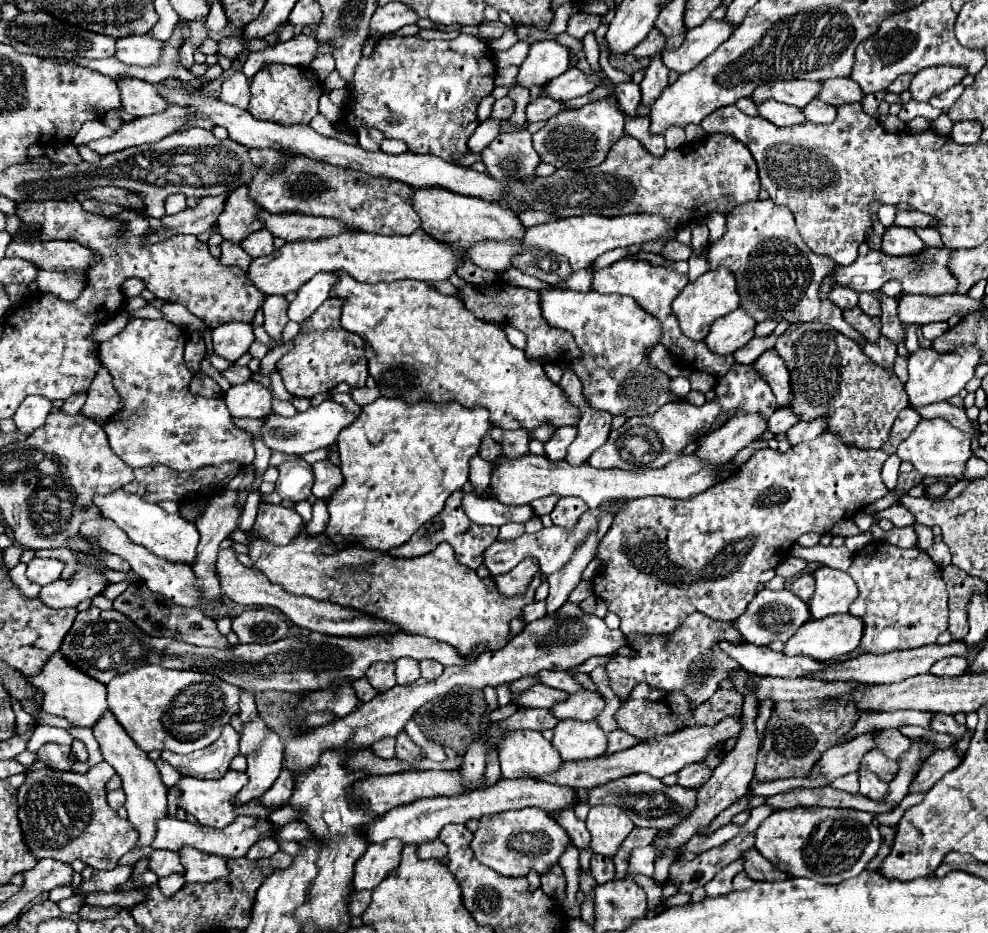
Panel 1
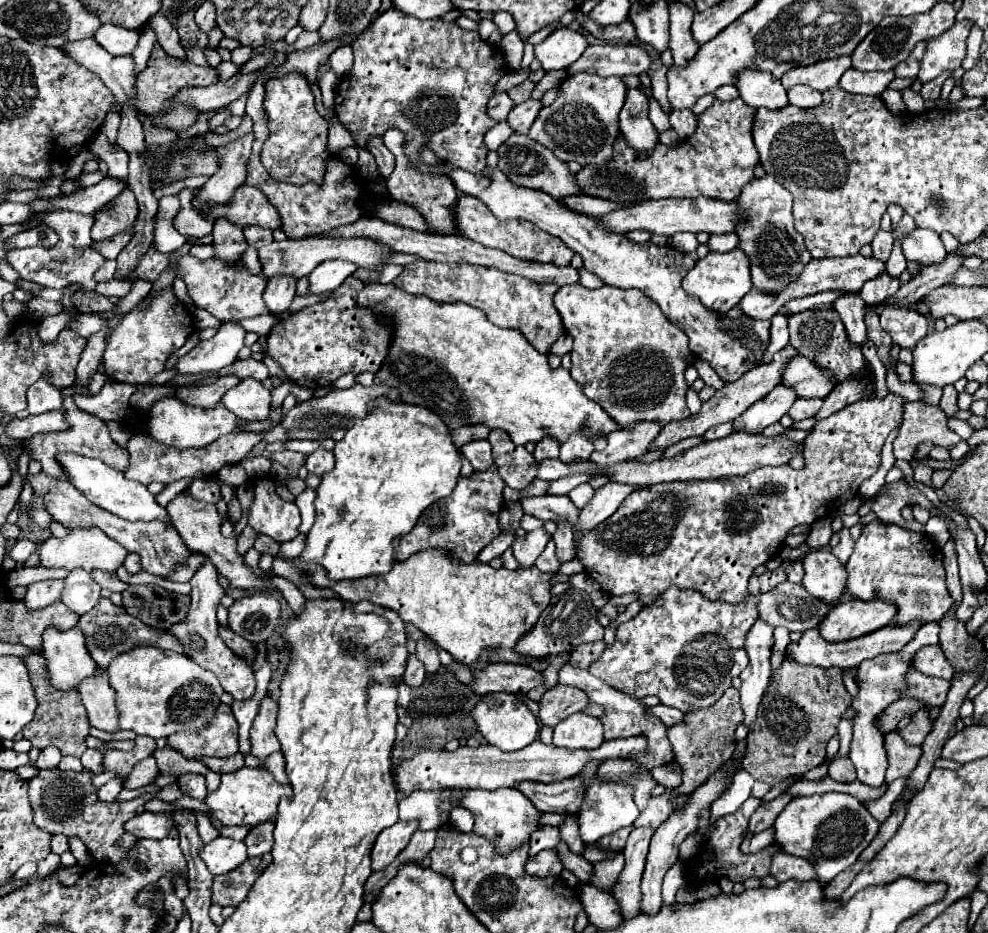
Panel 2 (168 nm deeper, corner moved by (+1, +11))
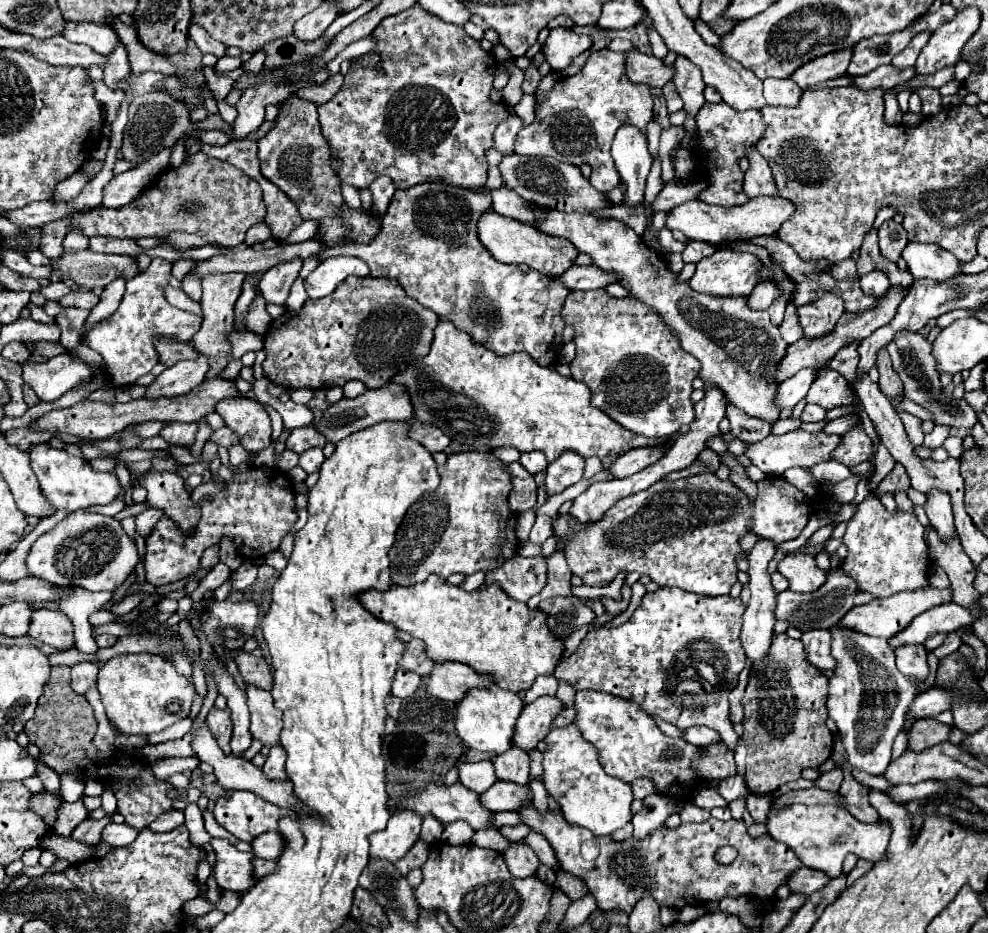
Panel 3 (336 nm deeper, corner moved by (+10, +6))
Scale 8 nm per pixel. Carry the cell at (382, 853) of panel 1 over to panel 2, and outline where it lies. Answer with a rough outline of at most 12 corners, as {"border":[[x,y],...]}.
{"border":[[417,821],[383,829],[371,851],[371,871],[383,871],[405,849]]}

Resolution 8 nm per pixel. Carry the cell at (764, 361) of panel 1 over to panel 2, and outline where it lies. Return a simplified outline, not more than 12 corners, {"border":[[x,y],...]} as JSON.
{"border":[[793,357],[781,383],[801,399],[823,399],[835,387],[829,371]]}

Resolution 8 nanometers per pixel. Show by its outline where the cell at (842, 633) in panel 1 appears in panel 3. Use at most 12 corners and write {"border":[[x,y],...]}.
{"border":[[952,590],[900,592],[854,606],[842,628],[892,638]]}

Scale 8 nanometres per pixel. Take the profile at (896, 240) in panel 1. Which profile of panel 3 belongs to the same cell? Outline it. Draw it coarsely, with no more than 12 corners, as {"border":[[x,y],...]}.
{"border":[[910,242],[902,258],[916,280],[962,274],[940,246]]}

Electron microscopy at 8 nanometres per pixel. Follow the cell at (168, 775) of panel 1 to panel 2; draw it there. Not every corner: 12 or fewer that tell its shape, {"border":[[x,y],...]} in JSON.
{"border":[[171,747],[155,749],[153,757],[161,773],[201,773],[207,765],[185,759]]}

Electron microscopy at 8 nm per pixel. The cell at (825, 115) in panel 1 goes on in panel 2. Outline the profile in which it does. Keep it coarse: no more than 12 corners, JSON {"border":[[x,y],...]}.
{"border":[[807,85],[787,91],[791,105],[817,107],[821,93]]}

